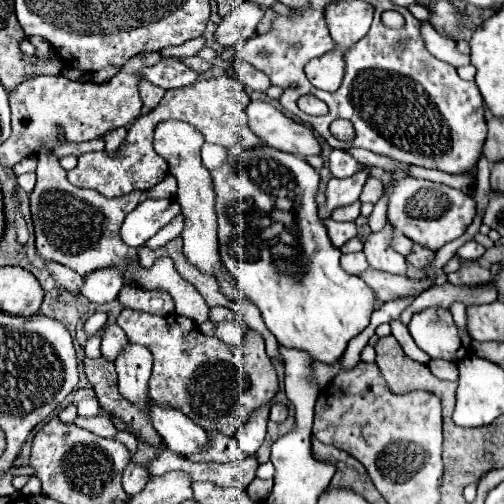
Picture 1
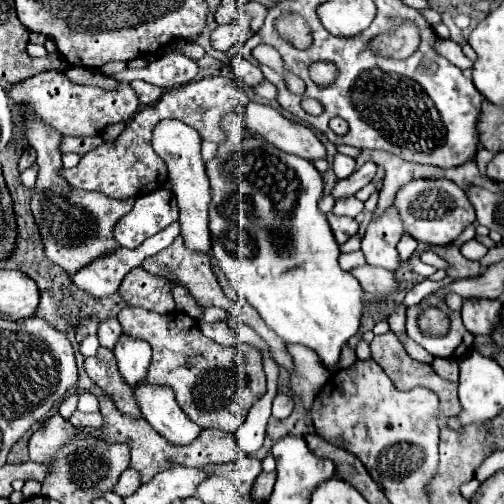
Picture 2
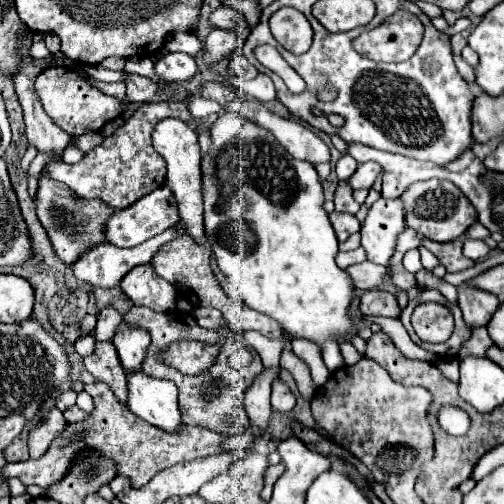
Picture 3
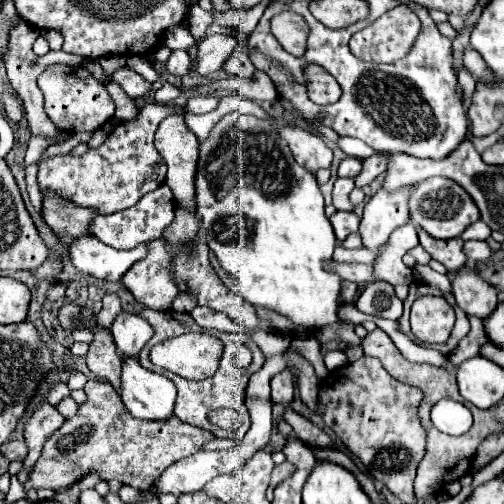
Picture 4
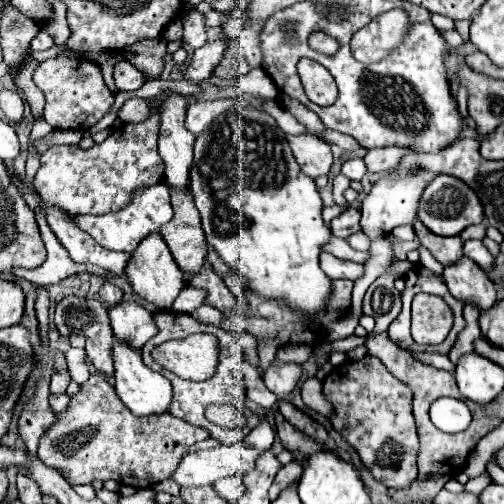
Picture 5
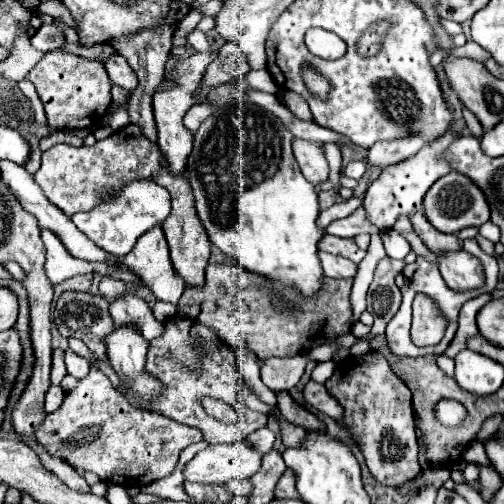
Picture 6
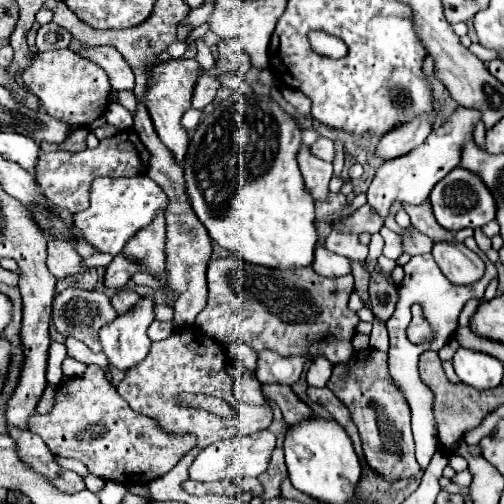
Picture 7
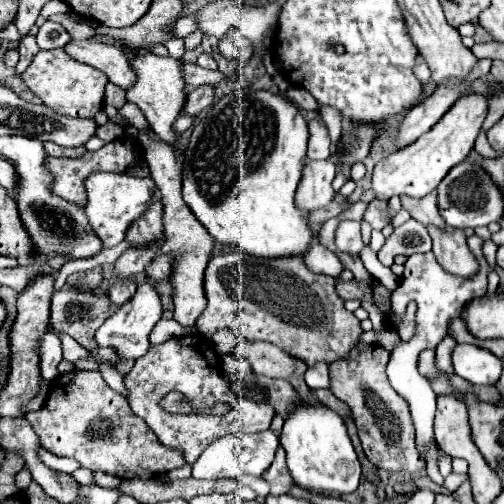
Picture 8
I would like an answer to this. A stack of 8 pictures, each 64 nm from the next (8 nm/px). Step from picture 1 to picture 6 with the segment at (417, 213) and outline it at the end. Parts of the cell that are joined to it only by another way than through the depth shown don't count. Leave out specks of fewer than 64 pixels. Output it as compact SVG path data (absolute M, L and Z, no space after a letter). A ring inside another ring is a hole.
M448 172L440 180L436 180L432 188L426 192L424 216L438 232L458 234L462 228L482 226L484 222L488 222L488 204L484 204L484 194L480 194L480 188L476 188L472 180L460 176L458 172Z

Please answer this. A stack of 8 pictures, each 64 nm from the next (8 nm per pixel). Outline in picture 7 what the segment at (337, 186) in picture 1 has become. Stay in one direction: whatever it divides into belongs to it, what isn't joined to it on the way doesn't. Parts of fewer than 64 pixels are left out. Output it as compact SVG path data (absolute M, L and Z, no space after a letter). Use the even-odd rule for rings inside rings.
M432 118L412 120L412 124L404 124L404 128L396 128L396 132L390 132L388 136L384 136L374 156L380 158L382 162L404 156L414 148L418 148L430 132L432 132Z

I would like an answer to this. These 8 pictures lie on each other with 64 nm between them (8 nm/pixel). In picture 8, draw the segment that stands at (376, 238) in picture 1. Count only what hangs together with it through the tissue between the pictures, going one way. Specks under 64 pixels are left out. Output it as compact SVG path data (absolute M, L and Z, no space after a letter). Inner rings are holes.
M464 96L464 100L458 98L454 106L440 118L440 122L432 126L432 132L428 132L428 136L422 136L420 140L416 140L416 144L392 152L388 158L378 162L372 176L372 190L376 194L376 200L388 202L392 196L424 198L426 194L430 194L450 172L450 168L464 162L470 154L478 130L482 128L486 110L488 106L484 96Z

